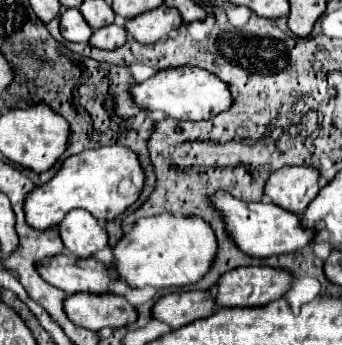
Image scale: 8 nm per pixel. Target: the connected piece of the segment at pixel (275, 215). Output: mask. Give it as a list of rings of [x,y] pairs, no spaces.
[[[218,190],[210,196],[210,204],[220,212],[224,230],[228,232],[230,240],[236,244],[240,252],[244,252],[250,258],[268,258],[274,254],[290,254],[298,248],[304,248],[312,240],[312,232],[302,230],[300,218],[292,216],[290,212],[284,212],[282,208],[276,208],[276,204],[268,204],[268,200],[262,202],[242,202],[236,200],[232,194]]]

